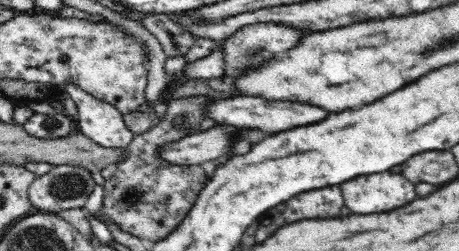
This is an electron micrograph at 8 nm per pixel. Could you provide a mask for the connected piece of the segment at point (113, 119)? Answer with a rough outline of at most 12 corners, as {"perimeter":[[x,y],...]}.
{"perimeter":[[74,85],[76,127],[102,147],[126,148],[135,137],[122,114]]}

